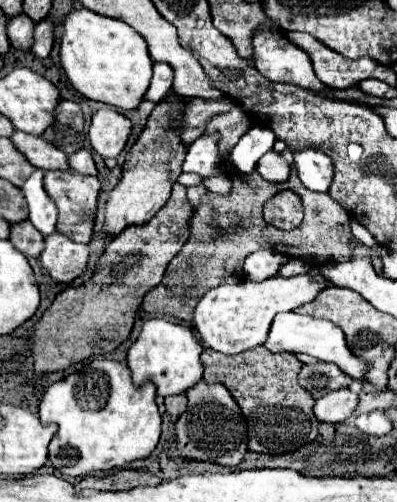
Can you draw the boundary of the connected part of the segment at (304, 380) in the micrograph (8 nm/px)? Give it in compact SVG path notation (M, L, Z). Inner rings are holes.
M317 361L313 365L303 365L303 369L299 371L299 385L303 389L307 389L315 399L319 399L331 391L349 387L351 381L353 379L349 375L345 375L335 363Z

